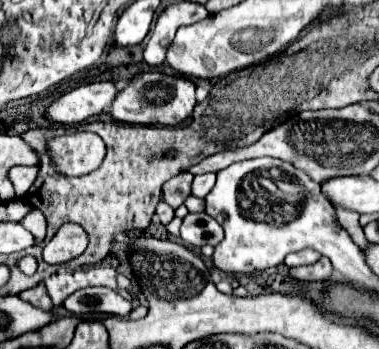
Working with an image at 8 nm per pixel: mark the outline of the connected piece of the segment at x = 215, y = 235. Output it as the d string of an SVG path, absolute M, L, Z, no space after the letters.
M187 214L181 224L181 238L191 246L217 246L223 240L223 228L209 214Z

